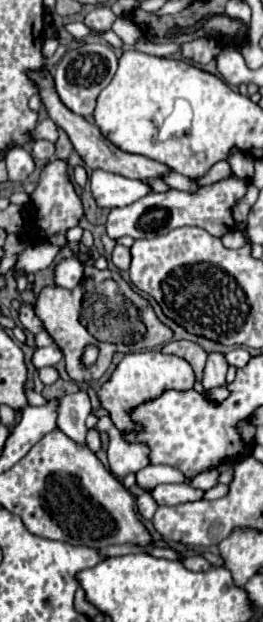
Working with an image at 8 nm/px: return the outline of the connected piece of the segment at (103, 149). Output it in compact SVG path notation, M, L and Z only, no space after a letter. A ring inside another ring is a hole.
M48 69L26 71L26 75L28 75L30 81L38 87L38 95L40 95L40 99L42 99L42 105L46 107L48 117L50 117L60 129L66 131L66 135L70 137L74 149L76 149L78 155L84 159L88 171L92 171L92 169L104 169L104 171L118 173L118 175L124 175L124 177L130 177L130 179L150 179L150 177L160 177L162 173L168 173L168 171L170 171L166 165L156 163L154 159L148 159L148 157L144 157L144 155L136 155L136 153L126 153L126 151L122 151L122 149L116 147L112 141L108 141L94 123L88 123L84 117L68 111L68 107L64 107L64 103L62 103L60 97L56 95L54 79L52 79L52 73L50 73Z

